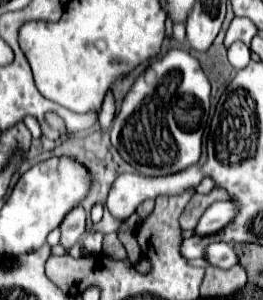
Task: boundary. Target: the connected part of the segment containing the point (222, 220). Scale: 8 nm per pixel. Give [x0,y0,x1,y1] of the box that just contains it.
[194,201,236,237]

